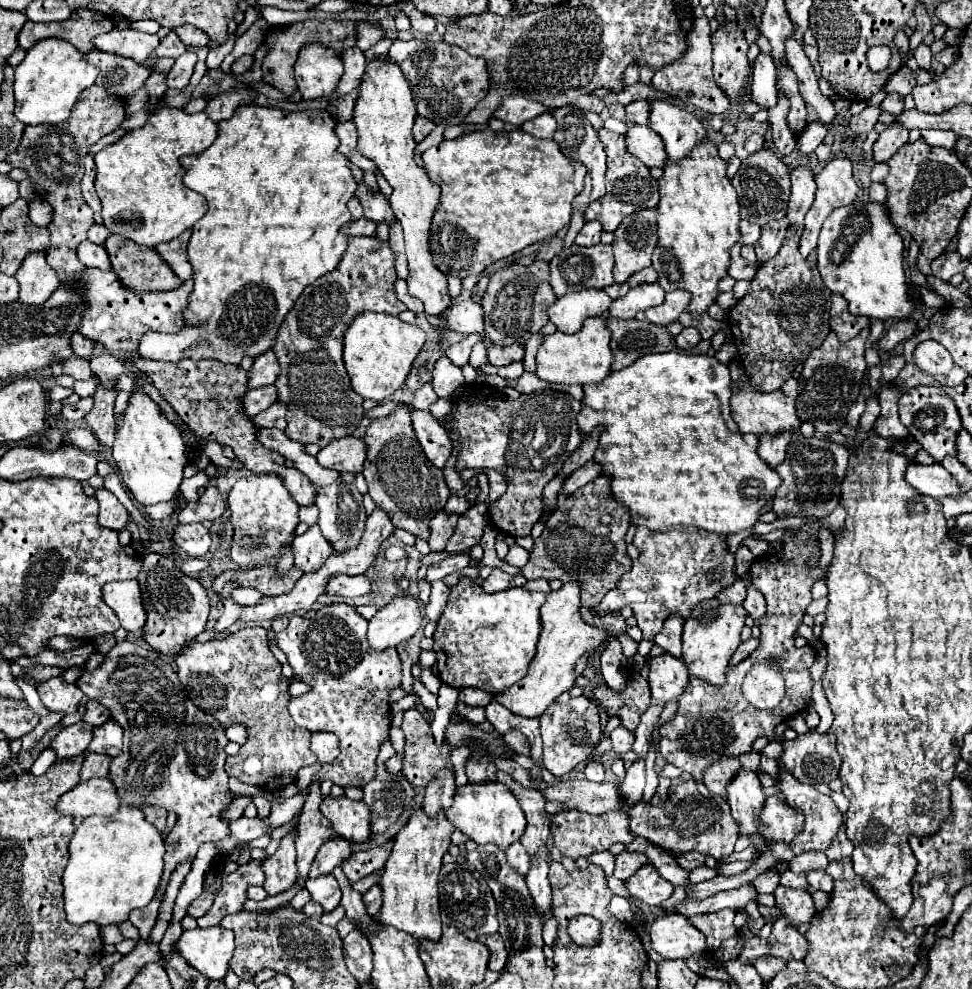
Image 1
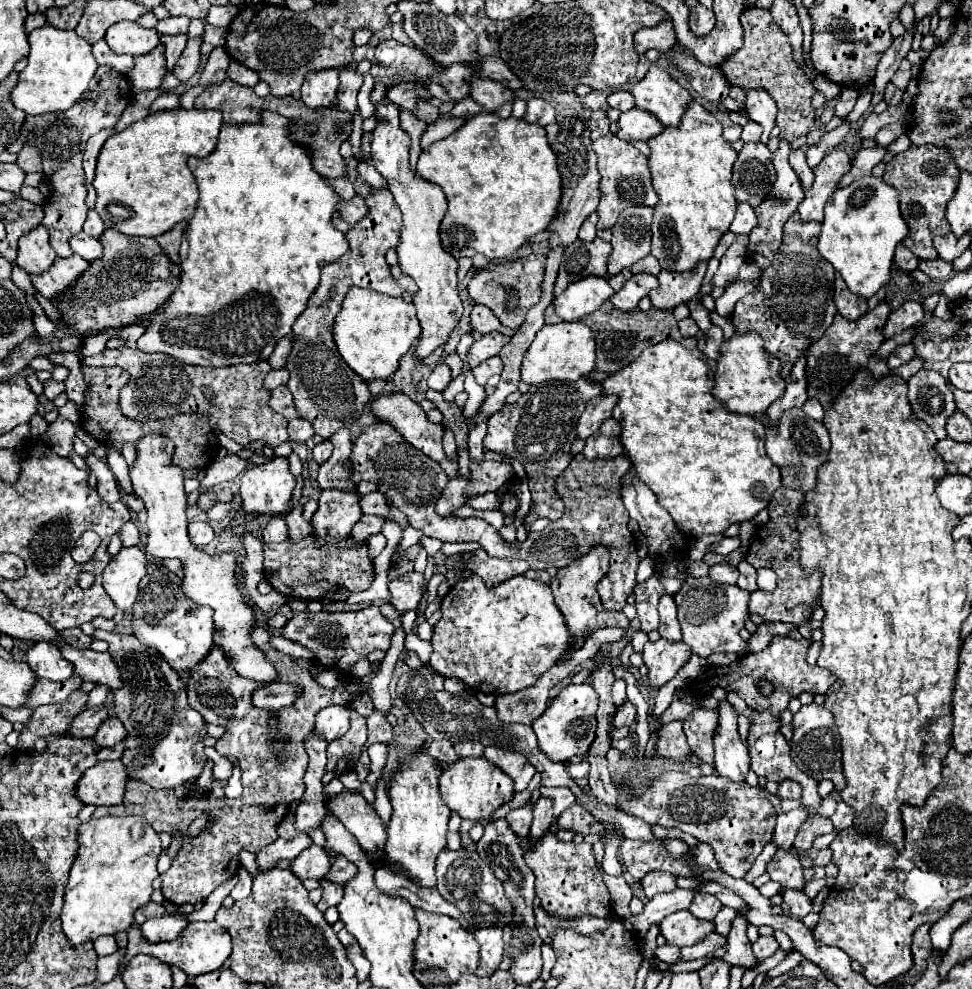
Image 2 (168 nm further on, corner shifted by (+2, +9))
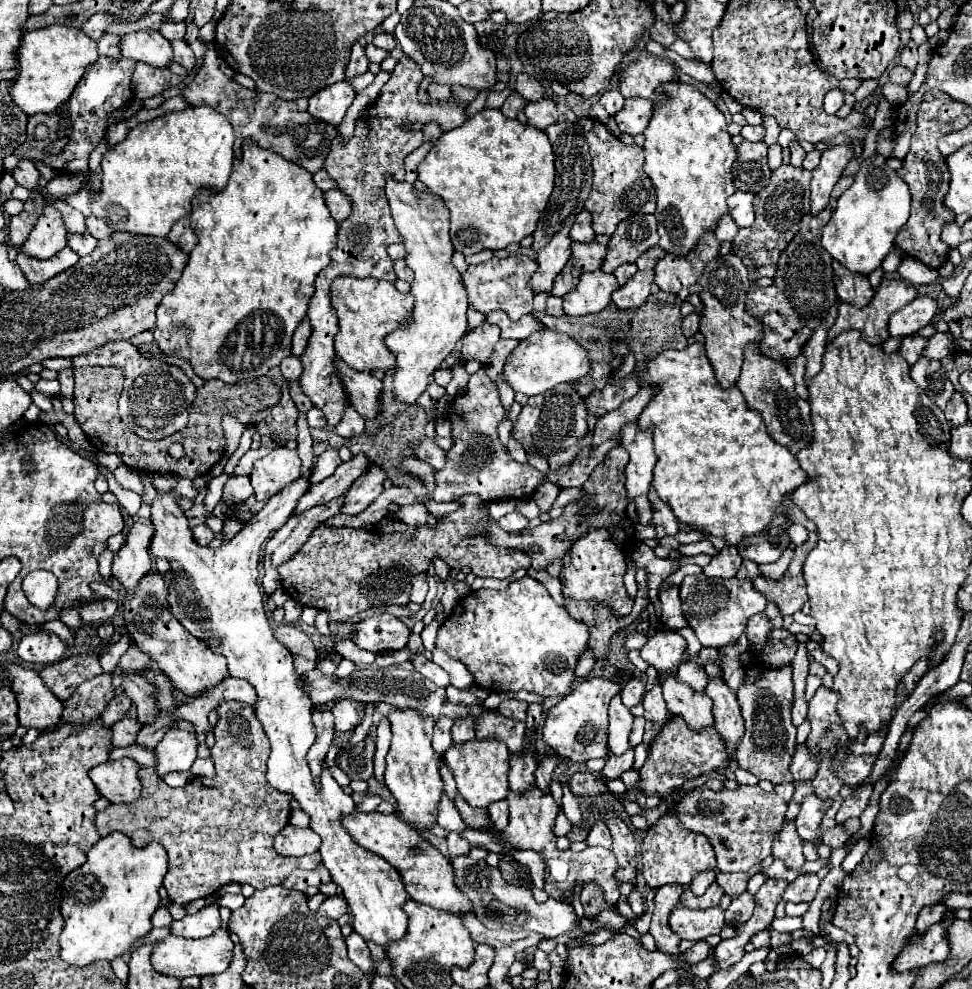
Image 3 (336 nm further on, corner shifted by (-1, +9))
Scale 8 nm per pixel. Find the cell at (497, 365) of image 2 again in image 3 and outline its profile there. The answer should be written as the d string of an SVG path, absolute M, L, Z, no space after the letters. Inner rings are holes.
M480 368L476 374L470 376L466 392L452 398L448 408L454 444L448 450L446 466L436 472L436 488L432 492L432 498L436 502L452 502L464 494L480 494L486 502L492 502L496 498L526 498L532 496L542 486L542 482L550 482L560 488L578 488L588 480L600 460L604 460L604 456L620 444L616 438L604 440L598 448L592 448L590 456L576 456L570 464L558 466L556 470L548 468L546 472L540 472L528 462L516 462L506 452L498 438L498 424L504 418L506 410L498 400L498 388L486 376L486 368Z

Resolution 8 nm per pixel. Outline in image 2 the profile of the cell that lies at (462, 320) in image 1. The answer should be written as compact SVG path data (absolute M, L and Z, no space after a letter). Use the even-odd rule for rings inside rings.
M475 304L473 310L471 310L471 314L469 314L469 326L471 326L473 332L479 332L479 334L489 334L493 330L503 332L507 336L513 336L515 334L515 330L503 326L489 308L479 306L479 304Z

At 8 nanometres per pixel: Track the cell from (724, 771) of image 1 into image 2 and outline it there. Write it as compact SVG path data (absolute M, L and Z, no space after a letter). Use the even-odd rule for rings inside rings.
M695 710L685 722L683 730L691 752L701 760L713 766L713 736L717 730L717 712L713 710Z

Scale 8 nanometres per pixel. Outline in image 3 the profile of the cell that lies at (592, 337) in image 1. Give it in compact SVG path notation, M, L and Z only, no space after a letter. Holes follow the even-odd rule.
M544 330L544 332L534 332L514 348L514 352L506 358L502 378L512 386L514 392L536 396L544 394L556 384L578 382L588 374L588 370L590 370L590 360L580 344L576 344L570 336L564 336L560 332Z

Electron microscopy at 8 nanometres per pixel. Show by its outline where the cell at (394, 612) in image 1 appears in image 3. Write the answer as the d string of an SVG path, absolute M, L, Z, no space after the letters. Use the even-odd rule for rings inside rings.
M422 572L422 574L412 578L412 596L410 596L410 600L416 602L416 604L422 604L424 598L426 598L426 592L428 592L428 574Z

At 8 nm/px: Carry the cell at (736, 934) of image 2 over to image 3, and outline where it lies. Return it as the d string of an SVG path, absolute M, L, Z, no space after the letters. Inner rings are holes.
M750 892L740 894L732 900L732 904L726 908L726 918L732 920L732 924L744 924L754 910L754 896Z

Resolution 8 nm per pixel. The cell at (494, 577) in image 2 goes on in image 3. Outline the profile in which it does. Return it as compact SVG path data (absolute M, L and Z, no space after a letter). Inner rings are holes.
M460 496L458 498L460 508L436 526L432 532L430 528L422 526L414 536L406 536L400 532L392 534L380 534L376 528L348 528L348 526L328 526L322 524L312 532L308 542L300 548L296 556L292 556L288 562L284 562L278 572L282 576L282 586L288 592L288 596L302 606L314 606L318 610L328 612L328 622L344 624L352 616L356 616L362 610L368 608L386 608L386 606L406 606L410 602L410 576L416 576L420 572L426 572L426 568L432 564L434 558L442 558L450 568L462 570L470 568L472 574L482 578L508 578L520 568L530 568L530 558L526 552L520 552L516 548L500 548L494 544L488 544L486 532L474 530L474 524L486 524L488 516L482 514L482 506L486 504L480 500L480 496Z

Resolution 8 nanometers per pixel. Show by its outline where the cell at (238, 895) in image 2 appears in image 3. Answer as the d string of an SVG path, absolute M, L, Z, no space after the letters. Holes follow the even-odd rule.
M222 894L218 898L218 904L228 908L228 910L236 910L236 908L240 908L244 904L244 896L242 894Z

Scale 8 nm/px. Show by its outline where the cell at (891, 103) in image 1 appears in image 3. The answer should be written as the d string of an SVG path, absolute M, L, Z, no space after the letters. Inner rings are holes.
M910 40L904 48L902 48L902 52L900 52L900 64L902 66L906 66L906 68L910 68L910 70L914 70L916 68L916 62L918 62L918 46Z

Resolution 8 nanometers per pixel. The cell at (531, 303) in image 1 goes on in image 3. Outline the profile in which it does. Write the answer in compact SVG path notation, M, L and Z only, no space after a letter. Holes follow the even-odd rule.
M516 254L510 258L492 258L478 266L468 266L468 270L462 274L462 284L468 294L468 302L474 310L488 314L492 310L504 310L510 318L518 320L524 314L530 314L532 308L532 288L528 286L528 280L532 272L536 270L536 260L524 254Z

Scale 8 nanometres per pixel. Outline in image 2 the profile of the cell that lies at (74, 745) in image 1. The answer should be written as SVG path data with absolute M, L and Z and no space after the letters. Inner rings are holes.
M95 706L89 708L85 712L81 712L81 716L73 718L73 724L69 726L69 736L71 738L91 738L99 724L109 716L109 708L107 706Z

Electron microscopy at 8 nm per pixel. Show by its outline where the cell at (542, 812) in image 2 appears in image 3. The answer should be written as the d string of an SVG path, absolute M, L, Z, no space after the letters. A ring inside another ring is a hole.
M550 754L550 756L544 756L542 760L540 760L540 764L538 764L538 768L536 768L536 786L540 788L540 790L544 790L544 792L548 792L548 784L550 784L550 778L552 778L552 772L554 772L554 768L558 766L562 762L562 758L560 756L554 756L554 754Z

